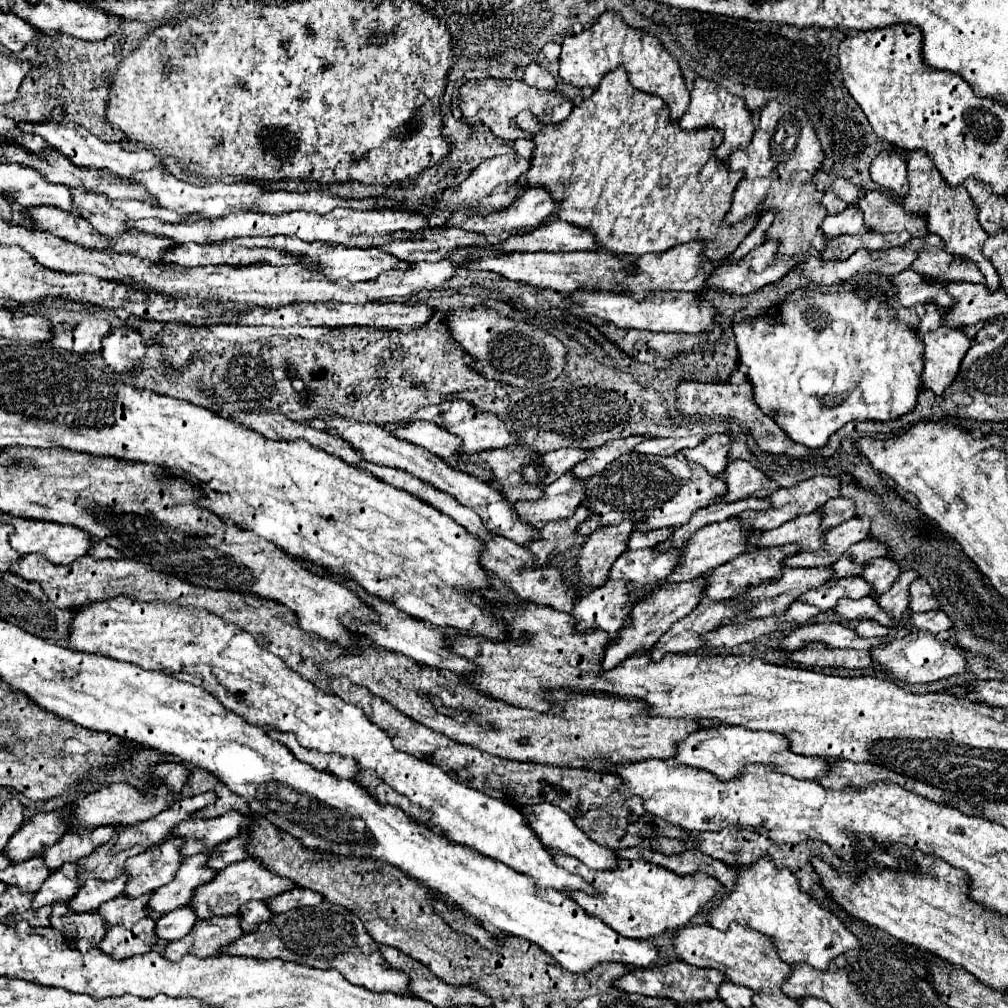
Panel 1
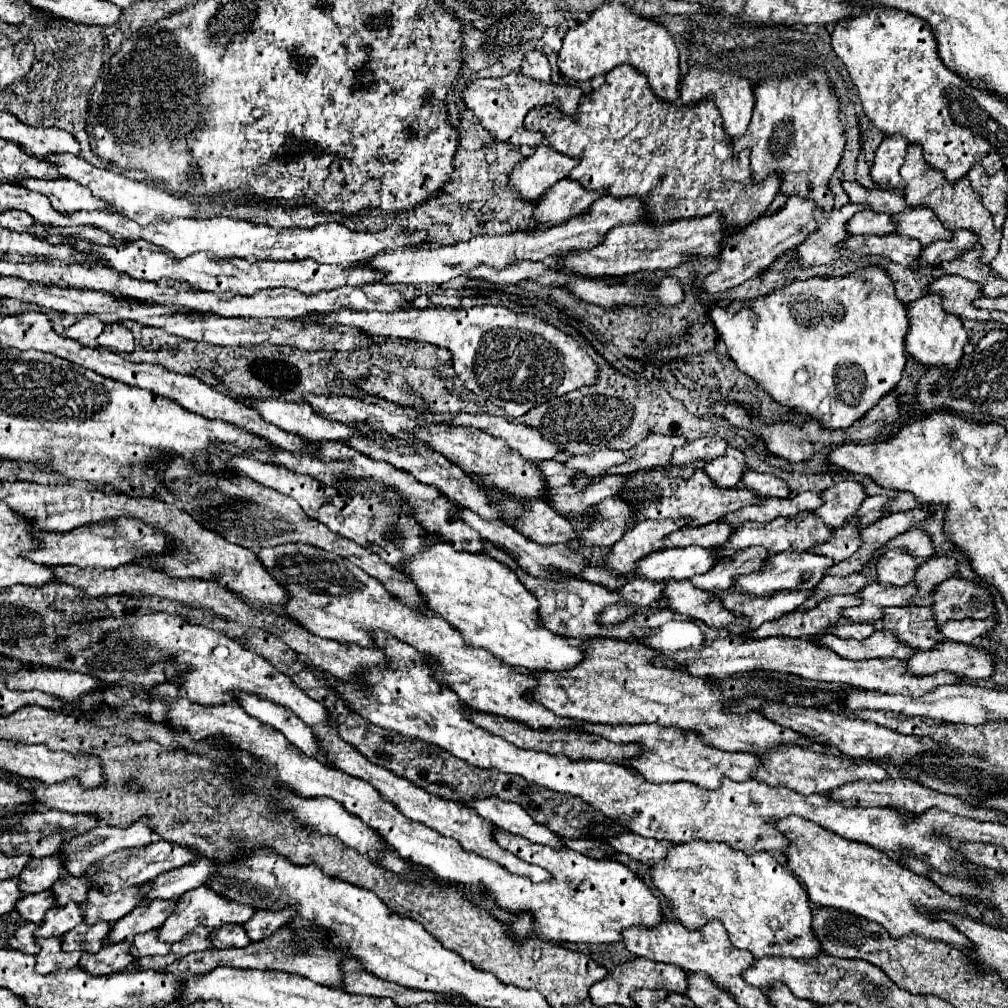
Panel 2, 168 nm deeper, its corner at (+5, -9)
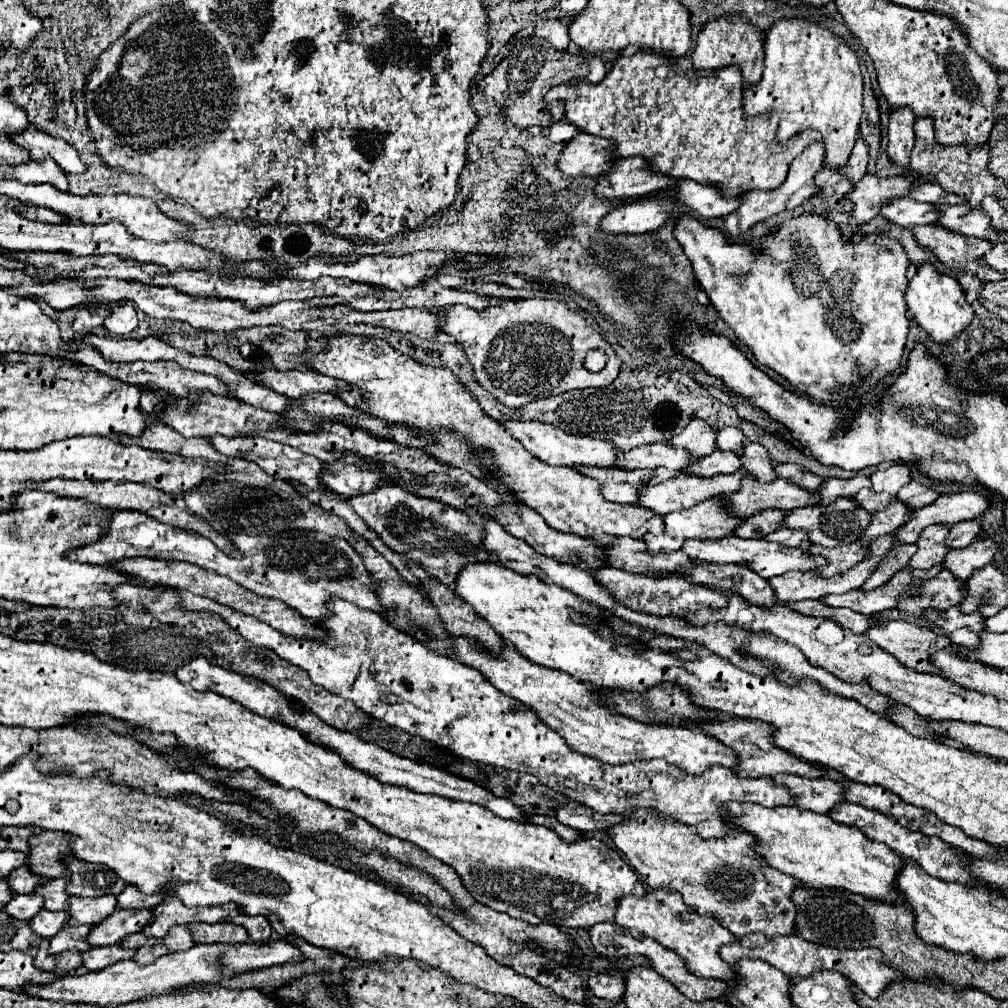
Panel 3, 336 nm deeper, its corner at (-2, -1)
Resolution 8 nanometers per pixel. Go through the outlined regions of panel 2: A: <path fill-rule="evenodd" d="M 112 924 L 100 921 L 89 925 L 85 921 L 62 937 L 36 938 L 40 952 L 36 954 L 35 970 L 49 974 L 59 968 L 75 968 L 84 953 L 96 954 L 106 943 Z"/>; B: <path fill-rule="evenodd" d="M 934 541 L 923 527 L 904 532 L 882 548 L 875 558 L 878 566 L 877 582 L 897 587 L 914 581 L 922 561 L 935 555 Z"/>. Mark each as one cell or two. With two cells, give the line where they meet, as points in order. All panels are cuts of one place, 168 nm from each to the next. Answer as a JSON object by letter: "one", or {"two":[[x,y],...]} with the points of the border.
{"A":{"two":[[61,937],[60,946],[64,951],[79,950],[83,953]]},"B":{"two":[[880,554],[893,547],[904,547],[920,562]]}}

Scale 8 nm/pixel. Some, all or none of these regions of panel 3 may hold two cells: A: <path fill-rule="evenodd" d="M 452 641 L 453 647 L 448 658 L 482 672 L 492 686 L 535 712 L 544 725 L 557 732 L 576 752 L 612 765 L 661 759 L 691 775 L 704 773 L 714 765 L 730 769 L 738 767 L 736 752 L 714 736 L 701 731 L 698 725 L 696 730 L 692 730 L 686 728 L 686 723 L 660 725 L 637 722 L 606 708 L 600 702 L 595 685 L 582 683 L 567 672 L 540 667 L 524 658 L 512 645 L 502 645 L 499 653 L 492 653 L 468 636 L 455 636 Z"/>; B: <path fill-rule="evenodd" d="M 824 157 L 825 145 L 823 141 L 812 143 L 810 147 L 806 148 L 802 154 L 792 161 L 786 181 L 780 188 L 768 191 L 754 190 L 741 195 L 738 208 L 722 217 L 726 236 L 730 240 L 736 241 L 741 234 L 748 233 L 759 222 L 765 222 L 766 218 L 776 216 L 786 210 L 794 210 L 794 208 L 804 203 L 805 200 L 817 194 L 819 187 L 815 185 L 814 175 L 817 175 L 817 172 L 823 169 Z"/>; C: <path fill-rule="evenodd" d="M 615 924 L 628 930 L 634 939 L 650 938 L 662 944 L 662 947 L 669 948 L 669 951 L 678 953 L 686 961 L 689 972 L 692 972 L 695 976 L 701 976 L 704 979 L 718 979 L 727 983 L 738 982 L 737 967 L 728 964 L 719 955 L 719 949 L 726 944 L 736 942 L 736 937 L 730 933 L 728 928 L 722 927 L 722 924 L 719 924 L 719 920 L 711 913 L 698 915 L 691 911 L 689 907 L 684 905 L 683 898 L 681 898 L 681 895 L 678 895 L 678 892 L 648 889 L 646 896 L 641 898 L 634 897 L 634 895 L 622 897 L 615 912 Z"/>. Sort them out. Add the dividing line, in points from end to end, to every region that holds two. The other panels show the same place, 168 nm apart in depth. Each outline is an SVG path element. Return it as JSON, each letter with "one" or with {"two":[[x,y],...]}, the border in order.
{"A":"one","B":"one","C":"one"}

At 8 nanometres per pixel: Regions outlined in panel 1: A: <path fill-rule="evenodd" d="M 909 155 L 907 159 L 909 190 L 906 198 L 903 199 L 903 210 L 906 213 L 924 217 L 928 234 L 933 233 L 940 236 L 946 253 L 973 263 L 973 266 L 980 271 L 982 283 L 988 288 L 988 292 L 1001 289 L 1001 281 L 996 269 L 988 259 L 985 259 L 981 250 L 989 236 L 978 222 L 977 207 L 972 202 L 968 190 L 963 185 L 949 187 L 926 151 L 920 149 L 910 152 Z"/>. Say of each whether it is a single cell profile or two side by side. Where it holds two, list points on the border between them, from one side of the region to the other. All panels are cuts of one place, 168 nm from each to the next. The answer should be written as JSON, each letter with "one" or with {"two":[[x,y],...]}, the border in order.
{"A":"one"}

